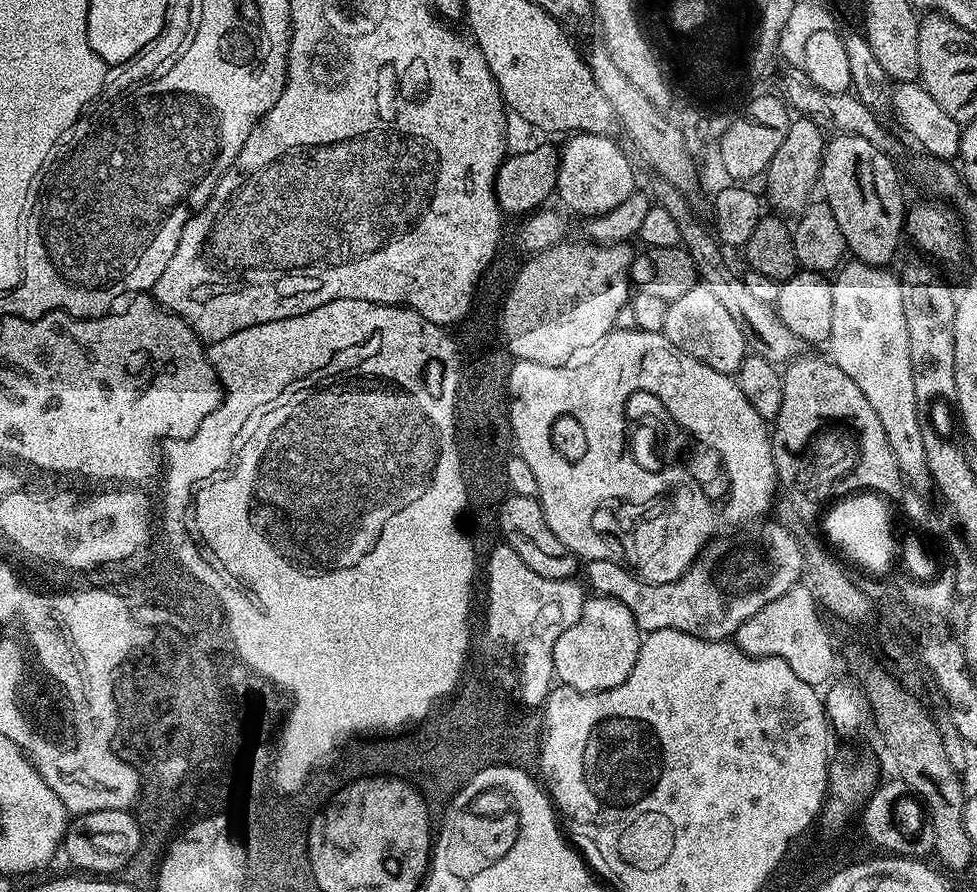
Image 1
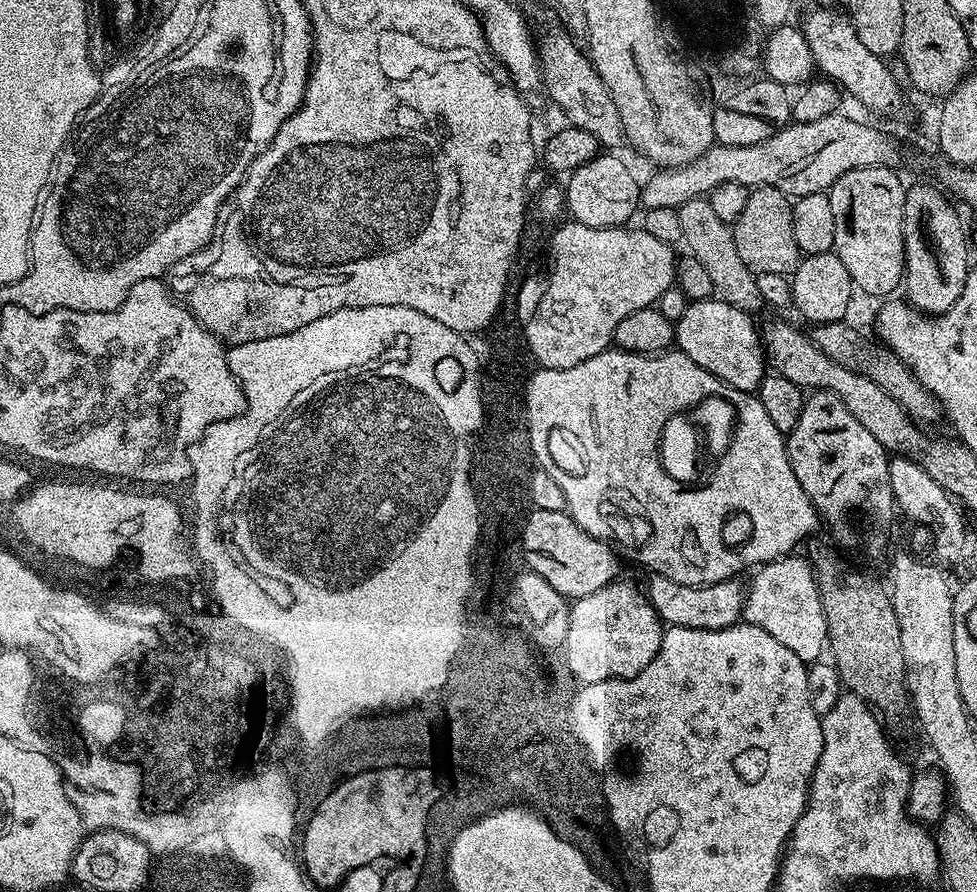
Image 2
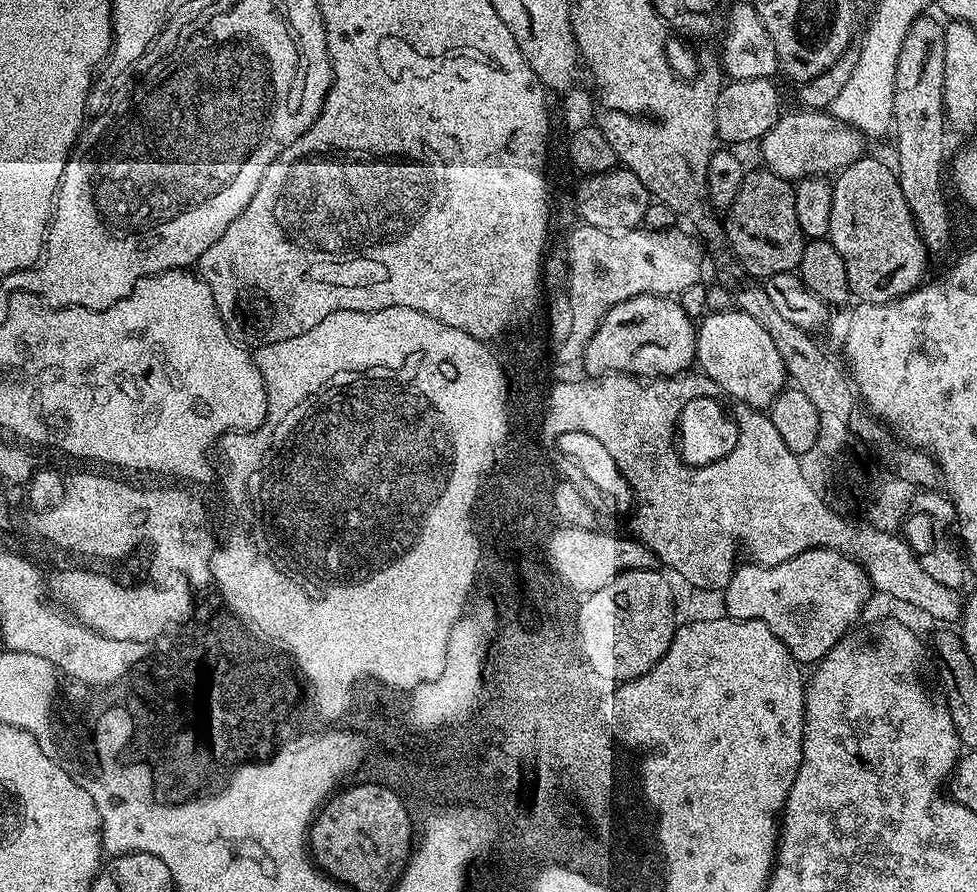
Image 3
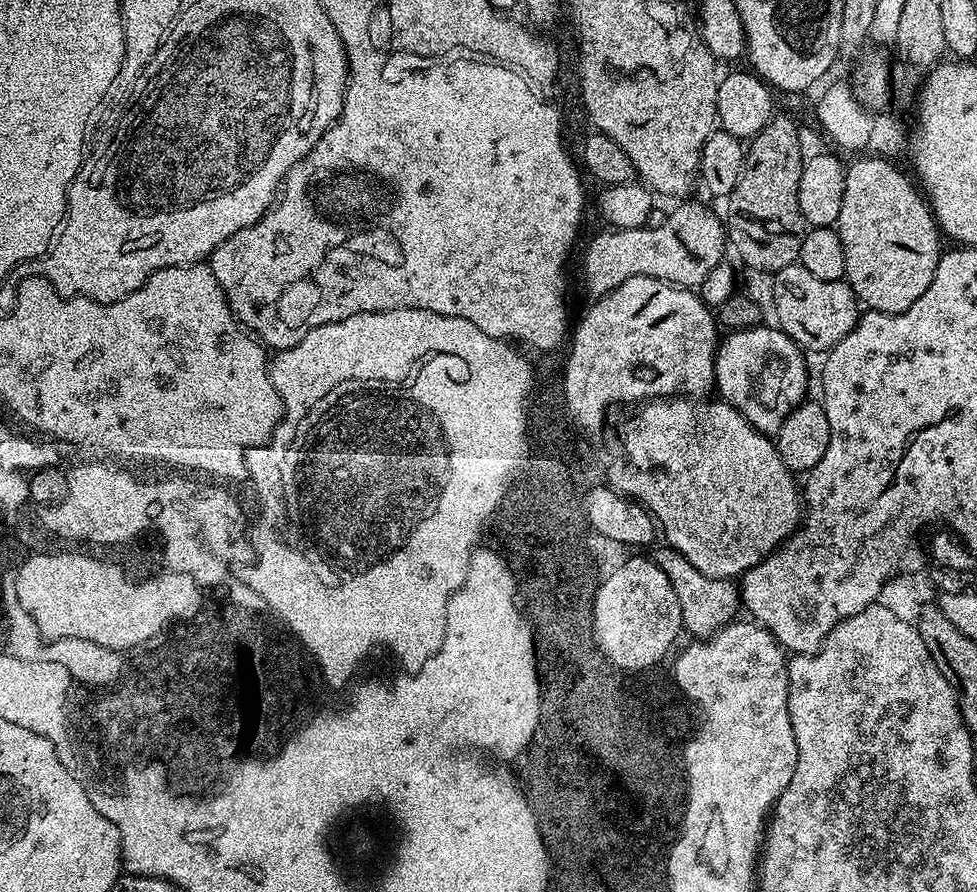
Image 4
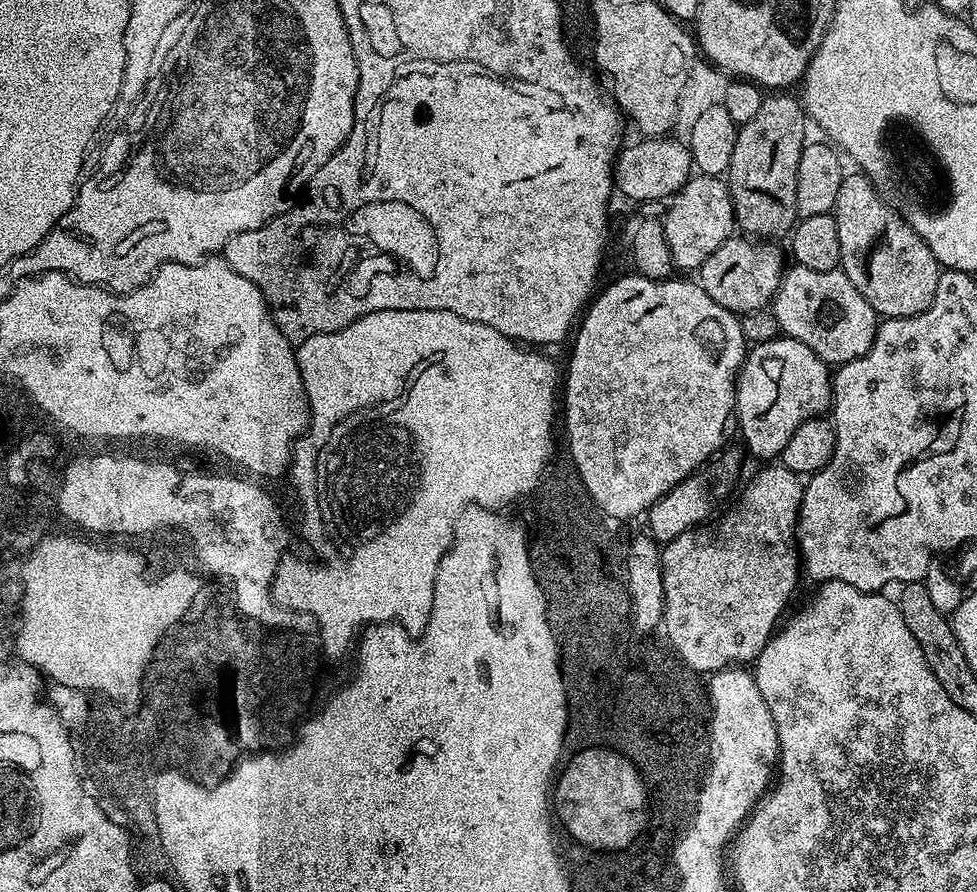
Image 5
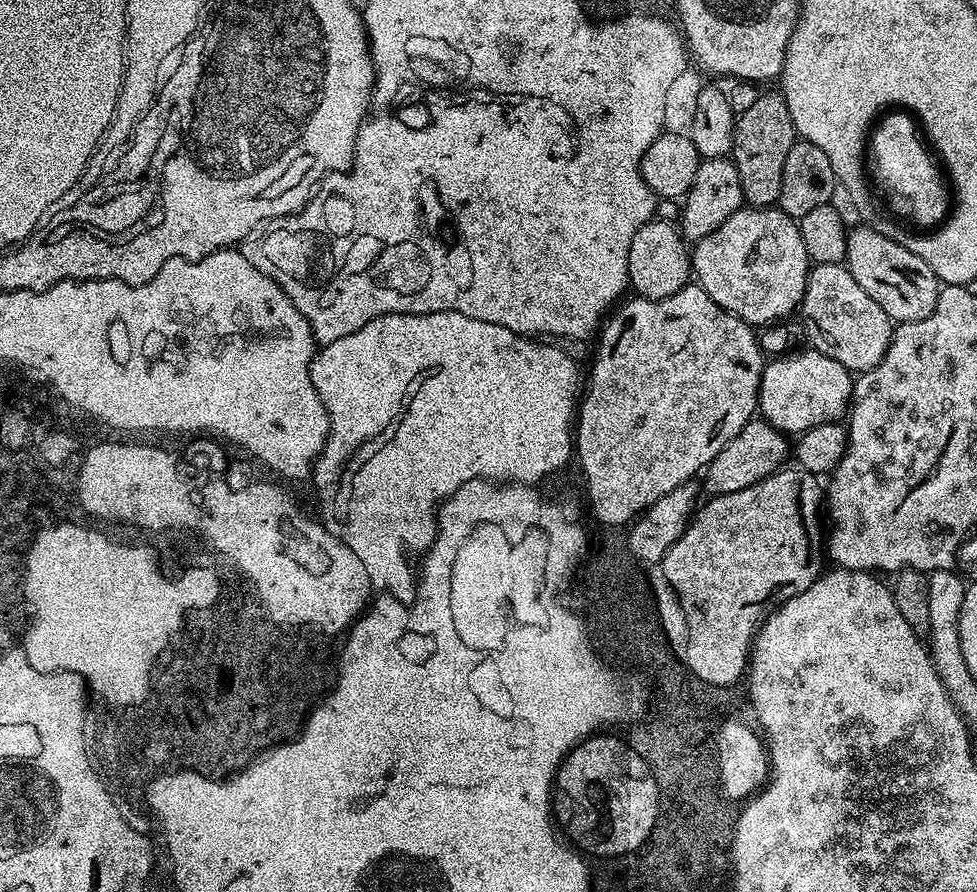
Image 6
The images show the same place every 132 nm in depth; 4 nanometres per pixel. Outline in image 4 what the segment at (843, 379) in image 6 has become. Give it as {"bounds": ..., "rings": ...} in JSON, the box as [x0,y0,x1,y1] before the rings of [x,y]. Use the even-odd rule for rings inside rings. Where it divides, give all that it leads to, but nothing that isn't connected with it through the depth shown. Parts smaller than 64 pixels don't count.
{"bounds":[715,326,808,434],"rings":[[[757,326],[741,332],[728,332],[719,341],[716,349],[716,382],[715,391],[722,397],[723,403],[729,404],[734,410],[746,418],[757,430],[765,434],[775,434],[782,422],[792,413],[793,408],[805,403],[804,391],[808,388],[808,368],[804,365],[805,353],[799,344],[792,340],[779,327],[764,328]]]}

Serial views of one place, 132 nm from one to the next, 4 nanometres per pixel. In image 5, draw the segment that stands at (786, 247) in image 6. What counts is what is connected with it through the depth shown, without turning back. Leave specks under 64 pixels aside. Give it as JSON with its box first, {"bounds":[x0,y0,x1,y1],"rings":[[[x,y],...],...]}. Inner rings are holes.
{"bounds":[698,238,786,314],"rings":[[[730,238],[702,266],[698,269],[698,283],[726,310],[737,314],[743,314],[750,310],[767,308],[771,305],[772,297],[780,288],[780,282],[784,279],[786,263],[784,256],[775,248],[775,243],[761,242],[756,238]]]}

